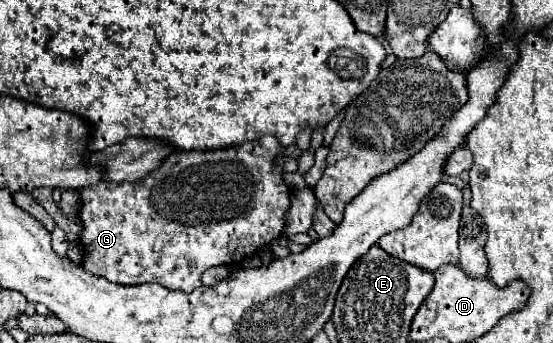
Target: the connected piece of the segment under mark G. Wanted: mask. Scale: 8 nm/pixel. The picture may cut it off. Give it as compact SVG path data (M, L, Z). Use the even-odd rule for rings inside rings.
M264 135L264 143L262 141L246 141L244 145L236 145L236 147L228 147L228 149L216 149L216 151L174 151L168 159L162 161L160 167L156 167L152 173L148 173L146 177L142 177L136 183L106 183L106 181L98 181L96 185L84 187L80 193L82 199L82 207L78 211L78 217L82 221L82 235L80 235L80 243L84 247L84 259L82 259L82 267L98 277L104 277L112 283L120 283L120 285L140 285L140 283L158 283L164 285L168 289L180 289L186 293L192 293L194 289L198 289L202 285L200 275L210 269L210 267L218 267L218 265L232 265L232 263L240 263L246 257L252 257L256 251L264 249L266 245L270 245L276 237L280 237L282 227L284 227L284 215L288 211L290 205L290 189L286 187L286 183L282 181L282 171L276 169L272 163L278 155L282 155L284 149L278 145L278 141L272 135Z

